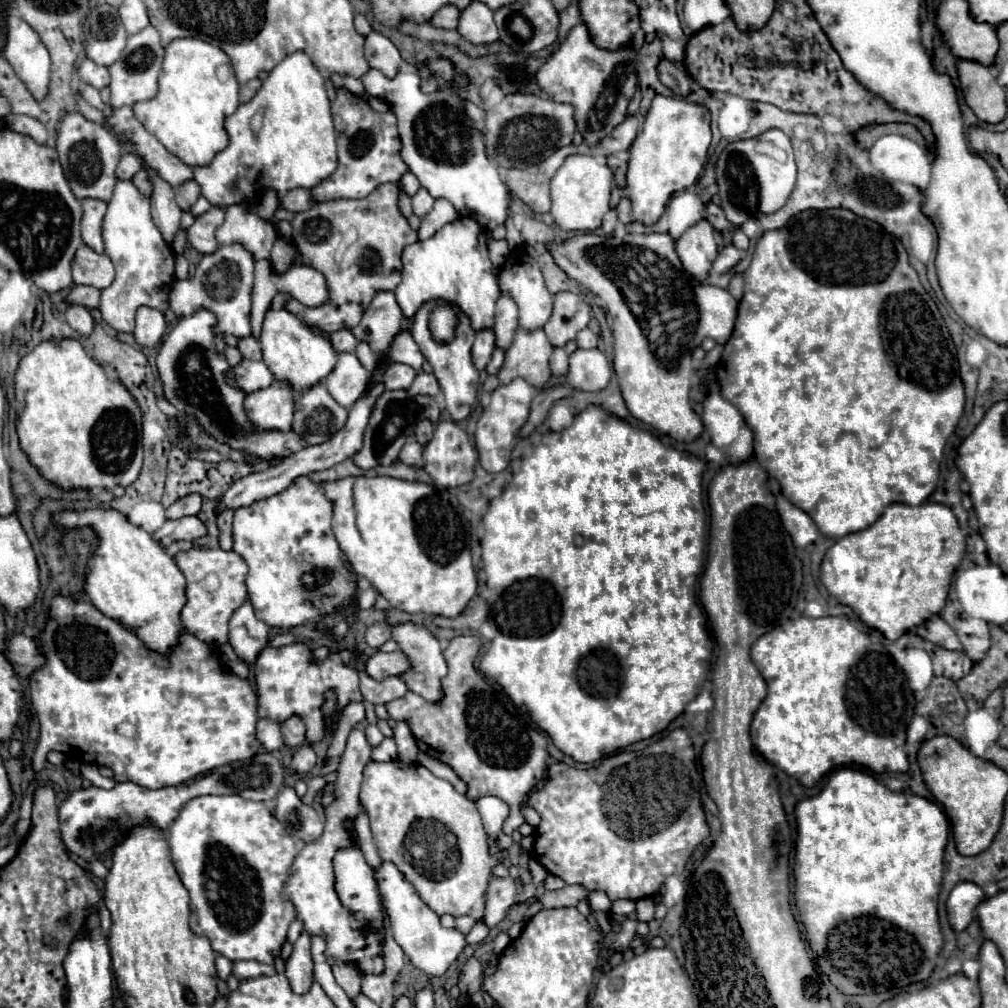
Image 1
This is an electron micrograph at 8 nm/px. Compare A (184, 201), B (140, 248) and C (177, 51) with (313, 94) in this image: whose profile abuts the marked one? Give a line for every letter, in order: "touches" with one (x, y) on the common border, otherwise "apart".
A: touches (198, 186)
B: apart
C: touches (227, 139)

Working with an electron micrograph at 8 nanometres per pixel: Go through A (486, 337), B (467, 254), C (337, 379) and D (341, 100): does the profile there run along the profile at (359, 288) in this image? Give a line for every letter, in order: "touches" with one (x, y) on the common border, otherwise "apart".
A: apart
B: touches (401, 264)
C: apart
D: touches (359, 198)

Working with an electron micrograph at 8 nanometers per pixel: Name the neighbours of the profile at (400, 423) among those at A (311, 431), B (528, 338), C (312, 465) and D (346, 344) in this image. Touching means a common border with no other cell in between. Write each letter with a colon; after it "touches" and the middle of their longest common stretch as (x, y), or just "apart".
A: apart
B: apart
C: touches (367, 422)
D: apart

